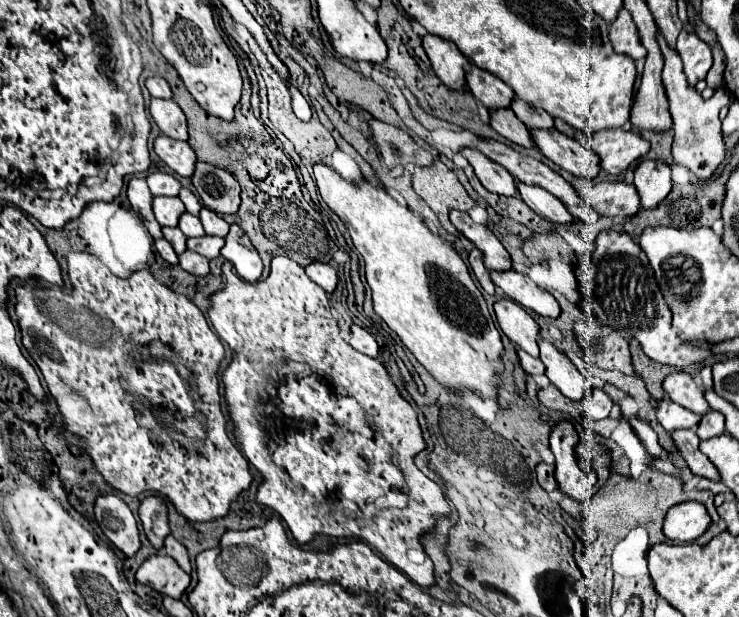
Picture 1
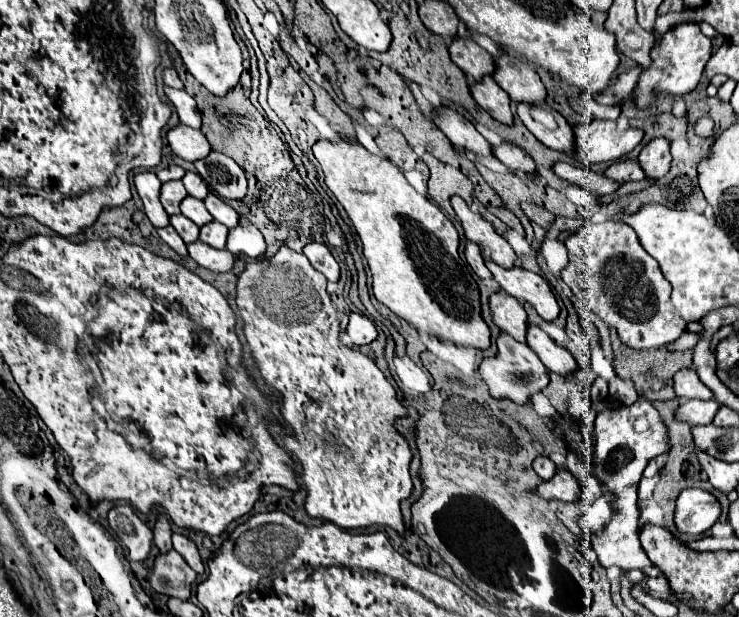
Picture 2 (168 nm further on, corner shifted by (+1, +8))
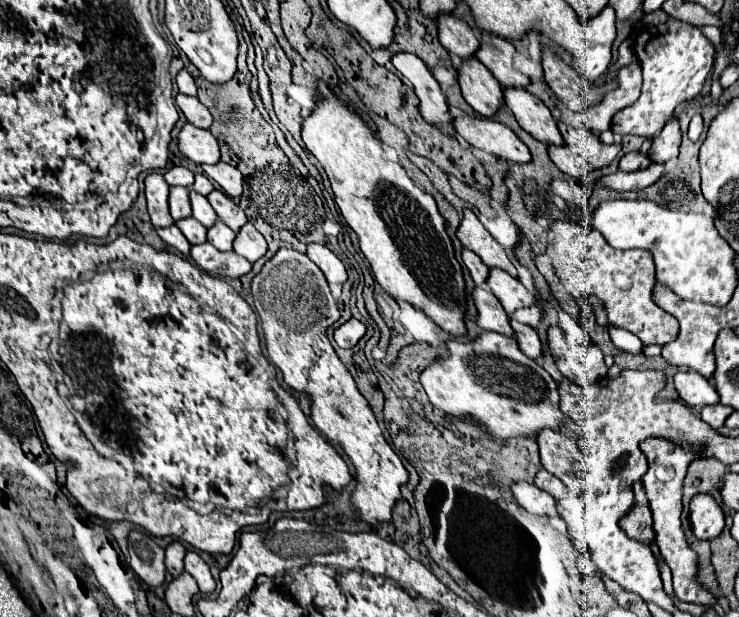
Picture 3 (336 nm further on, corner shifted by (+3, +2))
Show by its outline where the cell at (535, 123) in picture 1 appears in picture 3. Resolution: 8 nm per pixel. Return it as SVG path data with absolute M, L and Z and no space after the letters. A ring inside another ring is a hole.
M483 32L481 46L477 50L477 58L481 64L489 68L489 72L497 78L503 88L527 88L531 84L529 76L521 74L513 66L515 48L509 40L501 40L501 36L493 36Z

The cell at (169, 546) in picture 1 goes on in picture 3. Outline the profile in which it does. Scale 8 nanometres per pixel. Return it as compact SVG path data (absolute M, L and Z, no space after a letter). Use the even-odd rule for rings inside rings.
M195 550L185 552L185 570L197 580L201 592L211 592L215 588L215 580L209 572L207 562Z

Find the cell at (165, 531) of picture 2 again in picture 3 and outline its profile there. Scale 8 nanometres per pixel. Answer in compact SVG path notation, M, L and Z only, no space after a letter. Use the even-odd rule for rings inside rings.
M171 542L165 548L165 566L171 576L183 572L183 556L185 556L185 548L179 542Z

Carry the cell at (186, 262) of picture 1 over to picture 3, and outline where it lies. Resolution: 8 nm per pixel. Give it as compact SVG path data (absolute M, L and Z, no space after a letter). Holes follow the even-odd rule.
M209 242L191 246L191 260L211 276L239 278L251 270L251 264L235 252L219 252Z

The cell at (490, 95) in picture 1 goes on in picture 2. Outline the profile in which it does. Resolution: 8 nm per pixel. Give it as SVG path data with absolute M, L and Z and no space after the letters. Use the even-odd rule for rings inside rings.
M455 36L449 44L449 54L451 54L451 60L475 80L481 80L483 76L495 72L493 56L471 38Z

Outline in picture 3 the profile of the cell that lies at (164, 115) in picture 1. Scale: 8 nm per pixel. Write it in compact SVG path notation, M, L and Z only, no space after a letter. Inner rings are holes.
M177 94L175 96L175 104L185 114L185 118L187 118L189 124L193 124L197 128L209 128L211 126L213 118L211 118L209 110L197 98L185 96L185 94Z

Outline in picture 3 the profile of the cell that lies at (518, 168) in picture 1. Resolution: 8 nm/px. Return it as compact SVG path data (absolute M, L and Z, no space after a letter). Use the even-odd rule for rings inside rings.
M651 164L649 168L641 170L641 172L615 172L609 176L603 176L597 180L597 186L607 188L607 190L643 190L647 186L651 186L653 182L657 182L663 174L663 164Z

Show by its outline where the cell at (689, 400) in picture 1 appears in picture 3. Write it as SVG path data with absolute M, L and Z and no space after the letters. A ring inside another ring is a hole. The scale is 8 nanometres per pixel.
M677 372L675 388L677 388L679 398L691 408L701 408L705 404L717 404L719 400L711 382L703 378L699 372Z

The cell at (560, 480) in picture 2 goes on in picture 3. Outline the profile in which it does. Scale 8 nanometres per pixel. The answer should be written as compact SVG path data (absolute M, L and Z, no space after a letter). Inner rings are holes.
M515 482L511 486L515 500L531 514L555 516L555 498L545 490L525 490L525 482Z

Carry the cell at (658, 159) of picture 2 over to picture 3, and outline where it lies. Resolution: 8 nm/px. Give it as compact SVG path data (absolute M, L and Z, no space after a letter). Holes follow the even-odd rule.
M669 120L665 124L665 128L653 138L647 156L649 156L651 162L665 164L669 158L675 158L679 154L679 144L681 144L679 122L677 120Z

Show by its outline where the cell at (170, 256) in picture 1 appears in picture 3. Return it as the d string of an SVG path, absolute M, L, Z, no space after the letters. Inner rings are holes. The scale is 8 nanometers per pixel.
M169 226L169 228L157 228L157 234L161 236L163 242L167 242L171 248L175 248L181 256L189 258L189 248L191 244L187 242L187 238L181 234L181 230L177 230L177 226Z

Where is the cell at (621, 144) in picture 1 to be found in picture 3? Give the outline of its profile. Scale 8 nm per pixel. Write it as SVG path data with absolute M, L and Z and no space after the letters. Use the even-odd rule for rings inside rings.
M559 122L559 130L565 144L561 148L549 146L549 158L561 172L573 178L581 178L597 168L609 166L621 152L621 144L603 144L599 136L589 130L579 130L563 122Z

